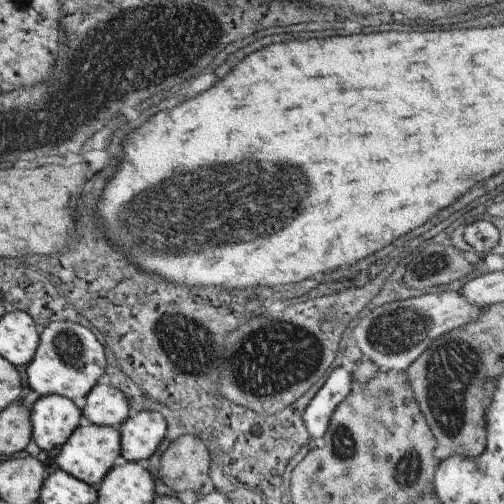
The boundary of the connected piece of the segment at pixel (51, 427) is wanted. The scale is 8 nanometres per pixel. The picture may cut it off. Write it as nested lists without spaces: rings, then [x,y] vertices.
[[[60,395],[43,396],[31,407],[34,442],[49,453],[55,453],[84,423],[81,408]]]

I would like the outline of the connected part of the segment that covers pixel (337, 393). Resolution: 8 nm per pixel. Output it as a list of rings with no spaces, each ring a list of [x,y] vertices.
[[[343,367],[336,368],[302,414],[310,438],[324,437],[335,408],[357,387],[353,374]]]

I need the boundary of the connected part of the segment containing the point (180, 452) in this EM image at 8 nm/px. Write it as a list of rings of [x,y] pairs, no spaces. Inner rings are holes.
[[[180,436],[164,452],[160,474],[164,484],[174,492],[195,492],[207,489],[210,452],[196,436]]]

